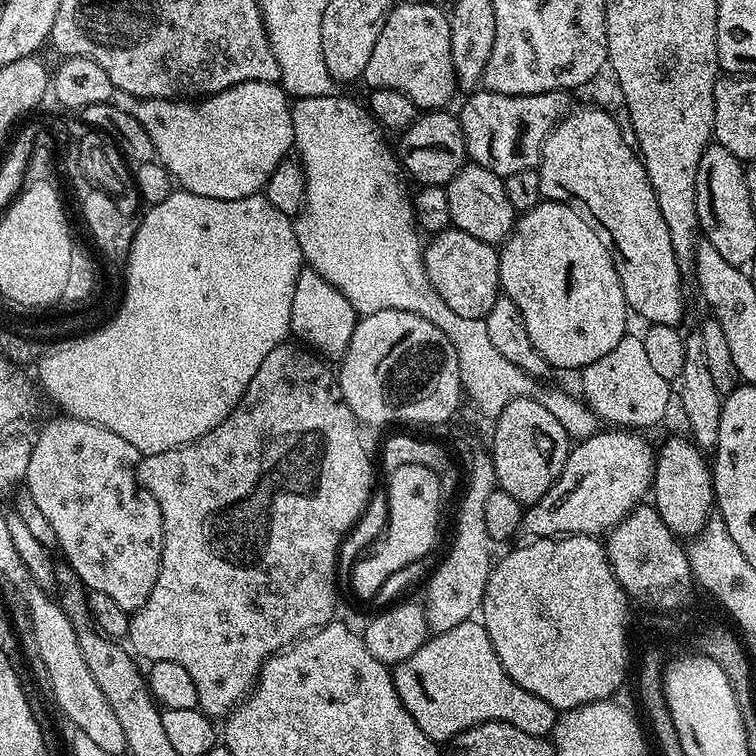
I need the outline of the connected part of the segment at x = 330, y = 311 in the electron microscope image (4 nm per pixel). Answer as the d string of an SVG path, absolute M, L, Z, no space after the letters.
M307 266L300 269L294 286L294 303L290 305L290 332L301 345L307 346L313 353L321 357L343 357L348 349L350 338L354 334L354 326L358 313L354 306L326 278L319 276L313 268Z

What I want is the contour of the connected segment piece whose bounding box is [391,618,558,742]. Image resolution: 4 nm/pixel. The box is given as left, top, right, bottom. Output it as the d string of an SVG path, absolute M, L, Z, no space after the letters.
M476 618L454 626L454 630L429 635L428 641L418 650L414 650L410 658L395 665L391 673L402 706L406 706L410 718L418 722L422 734L437 742L451 742L459 732L491 720L506 722L510 726L518 726L518 730L526 730L526 734L545 738L551 737L552 730L556 726L558 709L550 706L550 702L542 702L538 694L522 690L522 686L518 686L518 682L514 682L510 674L506 674L490 642L490 634L484 629L483 623Z

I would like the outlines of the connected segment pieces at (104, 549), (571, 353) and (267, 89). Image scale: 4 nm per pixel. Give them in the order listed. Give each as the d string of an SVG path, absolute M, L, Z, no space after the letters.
M67 414L61 415L59 418L61 420L50 421L31 441L32 453L30 454L28 475L26 477L26 489L33 496L34 502L38 504L39 510L42 510L43 517L50 522L52 529L57 534L59 551L64 551L64 556L68 559L65 560L67 567L72 569L73 577L88 592L107 594L114 602L118 602L118 606L122 606L124 612L131 614L138 611L147 602L150 598L150 590L154 590L154 582L158 582L158 570L162 562L162 542L164 541L162 510L158 510L156 499L140 486L140 482L136 478L136 468L140 464L142 454L137 448L130 446L130 442L126 442L126 438L118 438L118 434L114 434L114 430L106 430L94 422L78 420L76 417Z
M541 199L534 210L519 213L516 225L507 240L499 245L498 251L503 295L510 297L514 306L522 310L522 322L526 322L526 334L530 334L534 350L538 350L553 369L584 369L604 354L609 354L629 331L630 309L618 270L598 234L594 234L594 230L590 230L590 226L586 226L570 206L556 200Z
M242 82L230 86L226 90L216 92L212 96L205 96L196 102L189 102L184 98L157 98L155 100L140 100L136 96L131 96L125 92L116 92L114 96L115 103L119 104L122 110L126 110L130 114L134 114L134 118L138 118L138 122L142 122L146 134L150 134L150 142L154 142L154 150L158 157L159 163L163 164L164 169L172 175L173 181L183 191L193 192L194 194L202 194L206 198L222 198L223 200L233 200L234 198L246 198L247 196L255 196L267 185L270 174L274 174L274 170L284 159L293 151L294 141L292 138L292 110L290 107L290 97L279 83L271 84L270 82Z

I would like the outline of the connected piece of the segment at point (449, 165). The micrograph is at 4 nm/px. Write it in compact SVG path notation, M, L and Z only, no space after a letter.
M424 110L411 126L399 133L398 159L403 171L417 180L417 185L439 184L446 186L469 159L468 147L460 129L459 119L448 110Z

